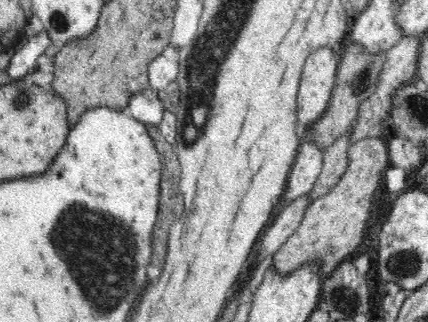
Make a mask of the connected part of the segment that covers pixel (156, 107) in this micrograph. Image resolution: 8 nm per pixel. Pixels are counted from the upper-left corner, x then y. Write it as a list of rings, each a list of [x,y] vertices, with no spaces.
[[[143,89],[127,99],[125,111],[140,122],[159,126],[165,113],[165,105],[157,96],[157,92]]]

